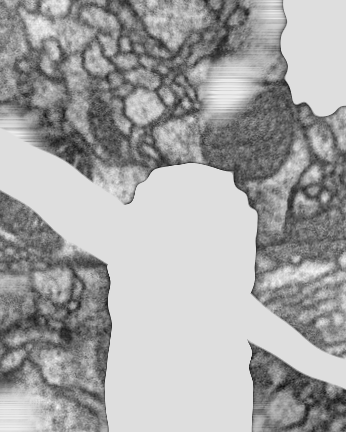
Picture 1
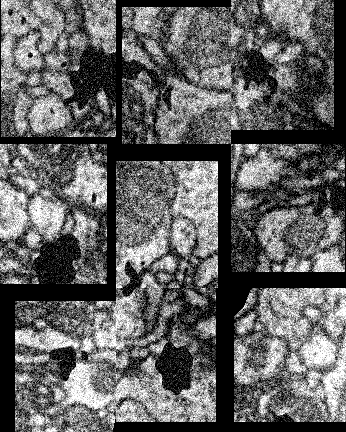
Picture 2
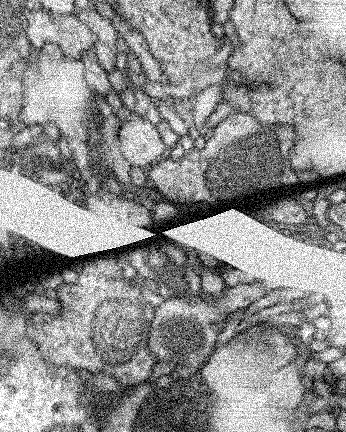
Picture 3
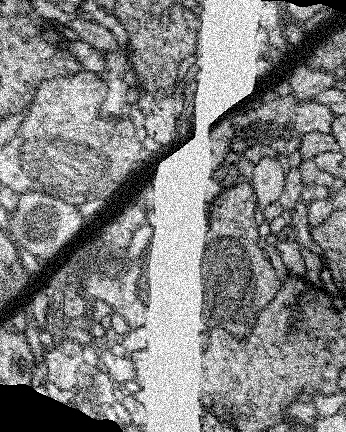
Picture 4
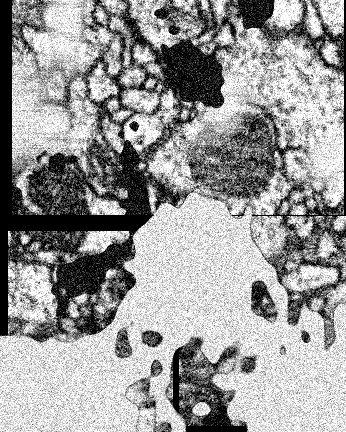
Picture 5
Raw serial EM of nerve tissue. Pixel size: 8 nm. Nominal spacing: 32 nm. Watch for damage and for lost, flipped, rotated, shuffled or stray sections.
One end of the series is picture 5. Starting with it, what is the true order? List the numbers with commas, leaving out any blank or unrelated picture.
5, 2, 1, 4, 3

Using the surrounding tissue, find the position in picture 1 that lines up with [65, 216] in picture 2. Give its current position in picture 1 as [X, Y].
[70, 280]

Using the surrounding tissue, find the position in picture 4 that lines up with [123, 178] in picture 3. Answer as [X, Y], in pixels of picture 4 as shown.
[247, 155]

